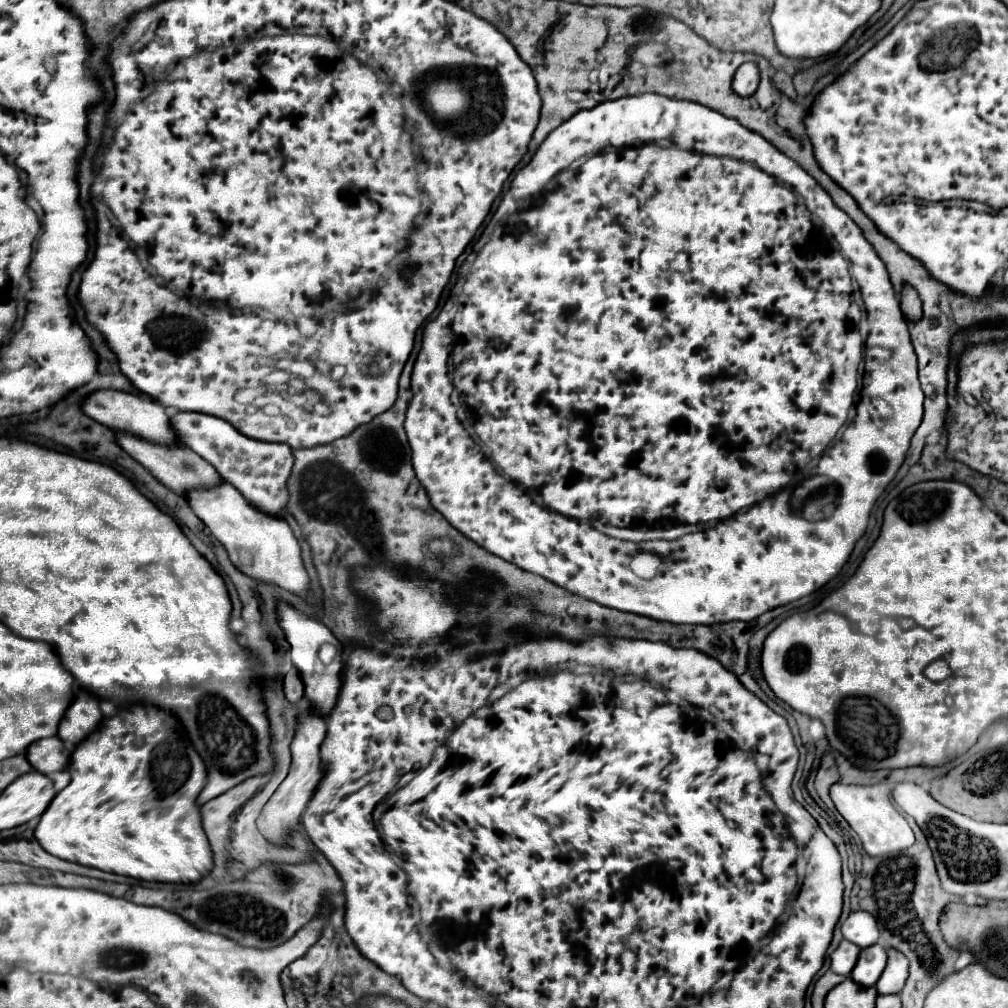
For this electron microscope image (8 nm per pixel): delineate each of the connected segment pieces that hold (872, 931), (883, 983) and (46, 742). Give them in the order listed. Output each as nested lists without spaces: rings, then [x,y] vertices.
[[[854,911],[854,913],[850,913],[848,919],[842,923],[840,931],[842,931],[844,939],[848,939],[850,943],[858,945],[860,949],[870,947],[870,945],[874,945],[878,941],[876,921],[866,911]]]
[[[888,949],[888,965],[876,983],[880,995],[896,995],[908,979],[908,959],[896,949]]]
[[[48,737],[32,743],[26,751],[26,759],[32,763],[32,767],[44,775],[52,775],[58,771],[64,771],[68,767],[72,751],[60,743],[58,737]]]

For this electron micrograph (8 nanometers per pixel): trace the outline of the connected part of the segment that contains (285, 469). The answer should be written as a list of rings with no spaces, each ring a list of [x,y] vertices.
[[[176,413],[172,417],[172,427],[186,447],[196,451],[202,459],[212,463],[220,475],[234,485],[252,507],[266,515],[280,517],[288,507],[288,479],[294,467],[292,449],[286,443],[266,443],[244,437],[230,423],[220,417],[206,413]]]

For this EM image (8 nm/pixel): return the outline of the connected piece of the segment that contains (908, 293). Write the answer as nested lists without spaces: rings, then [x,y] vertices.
[[[912,287],[902,289],[900,307],[902,307],[902,313],[906,315],[908,321],[916,321],[922,317],[922,303],[920,303],[920,297],[916,295],[916,291]]]

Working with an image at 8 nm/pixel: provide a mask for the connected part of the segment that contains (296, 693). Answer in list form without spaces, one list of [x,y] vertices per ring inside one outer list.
[[[292,669],[284,675],[284,693],[286,693],[286,699],[292,703],[296,703],[304,697],[304,683],[296,669]]]

